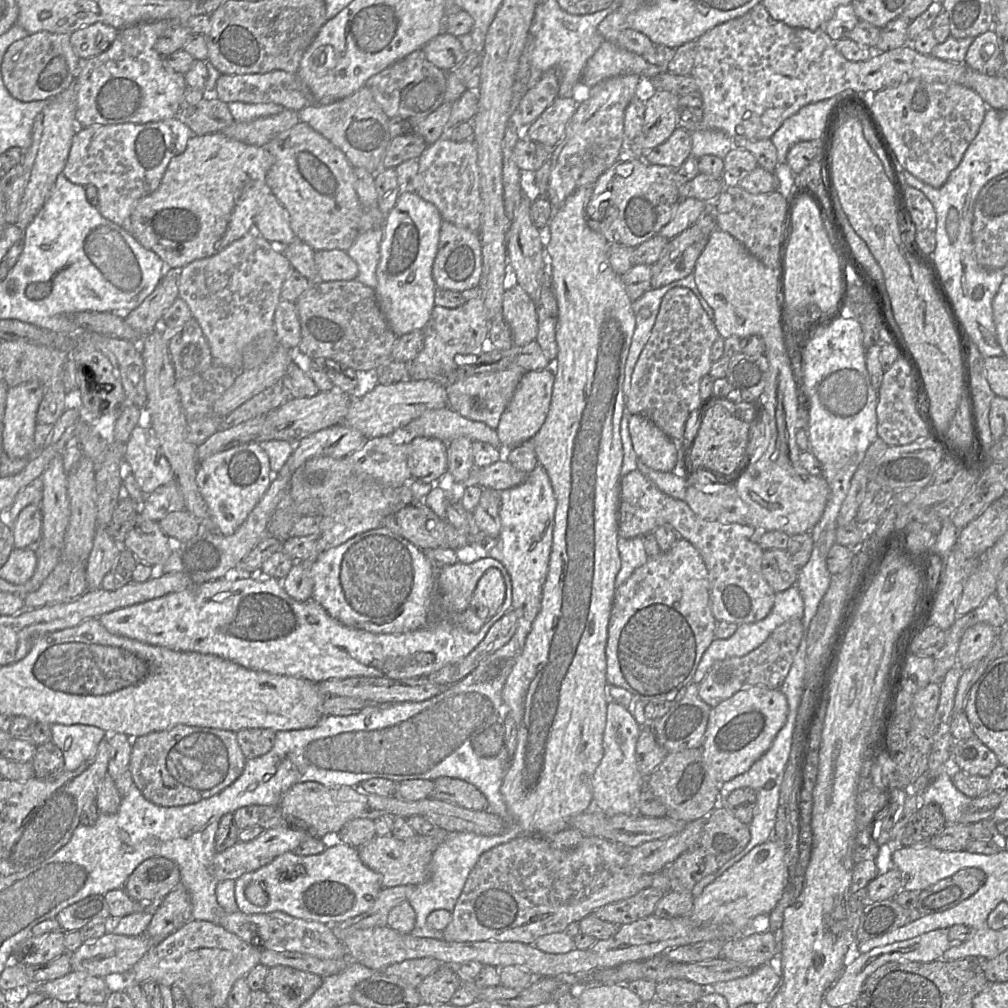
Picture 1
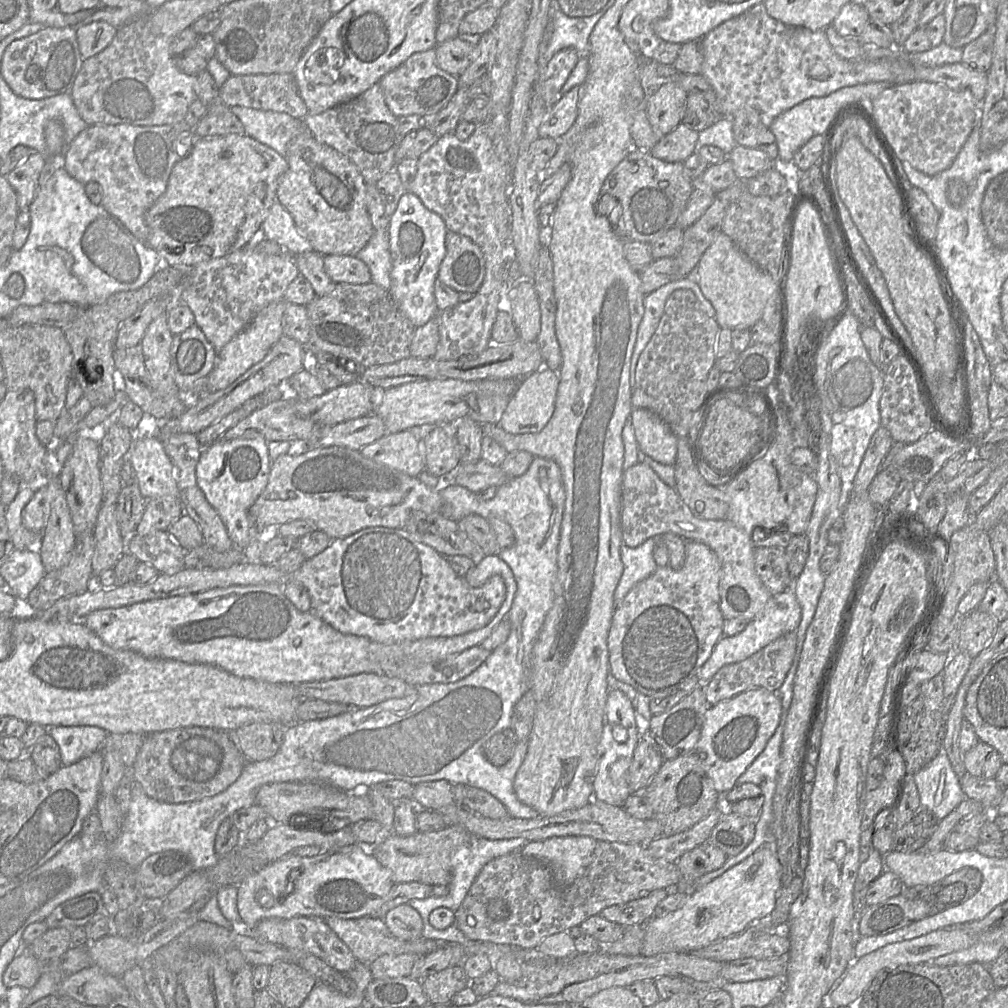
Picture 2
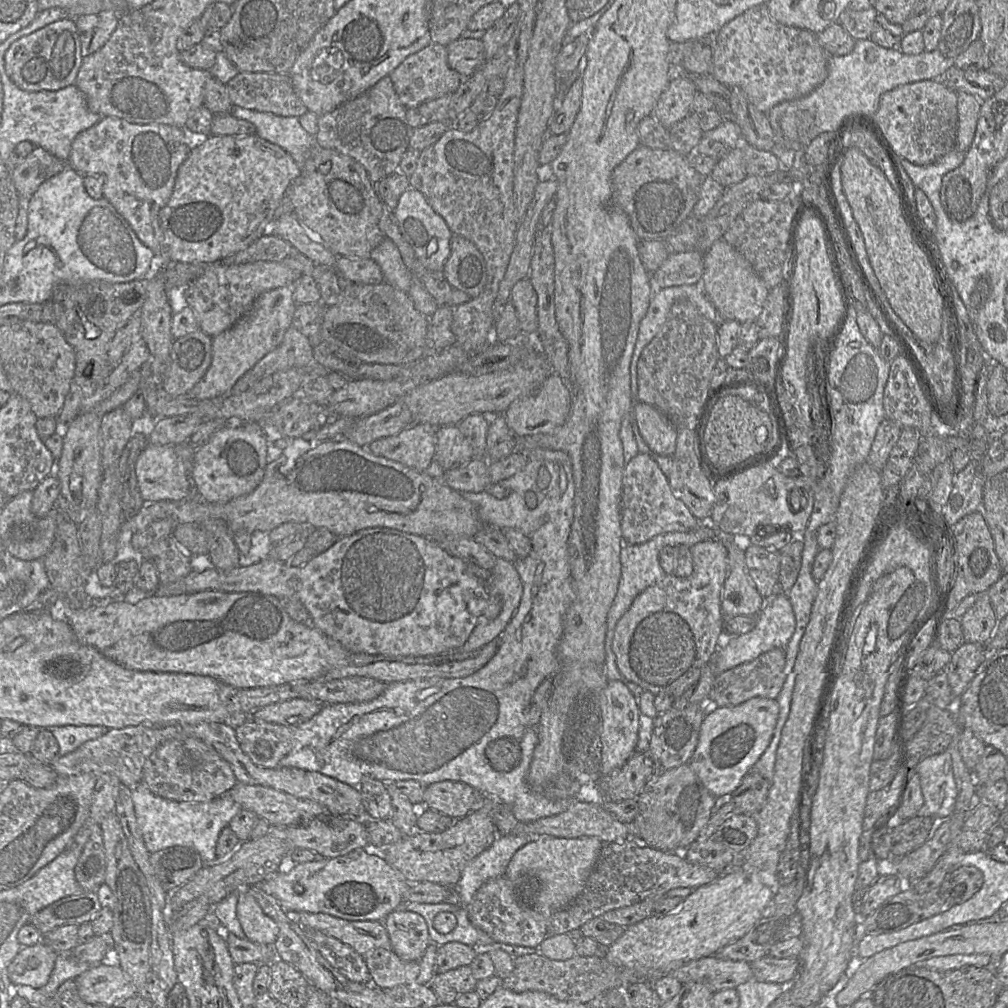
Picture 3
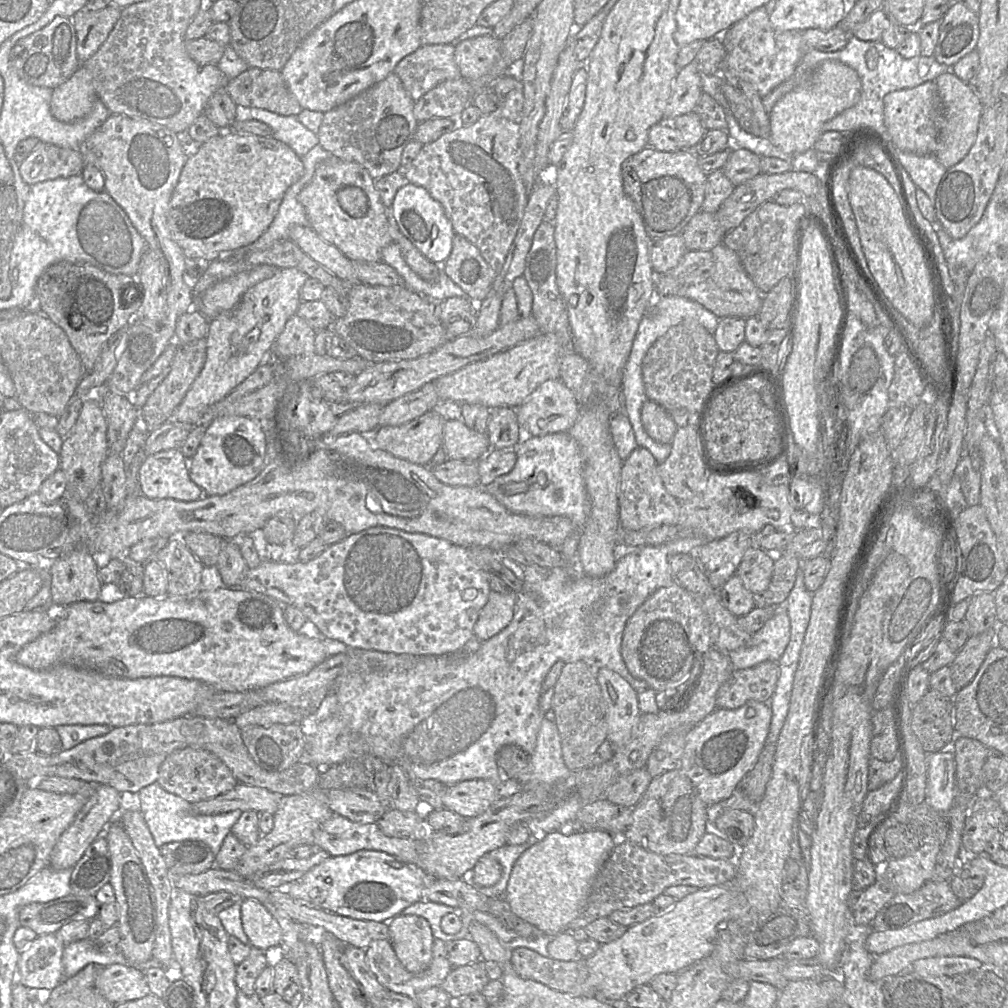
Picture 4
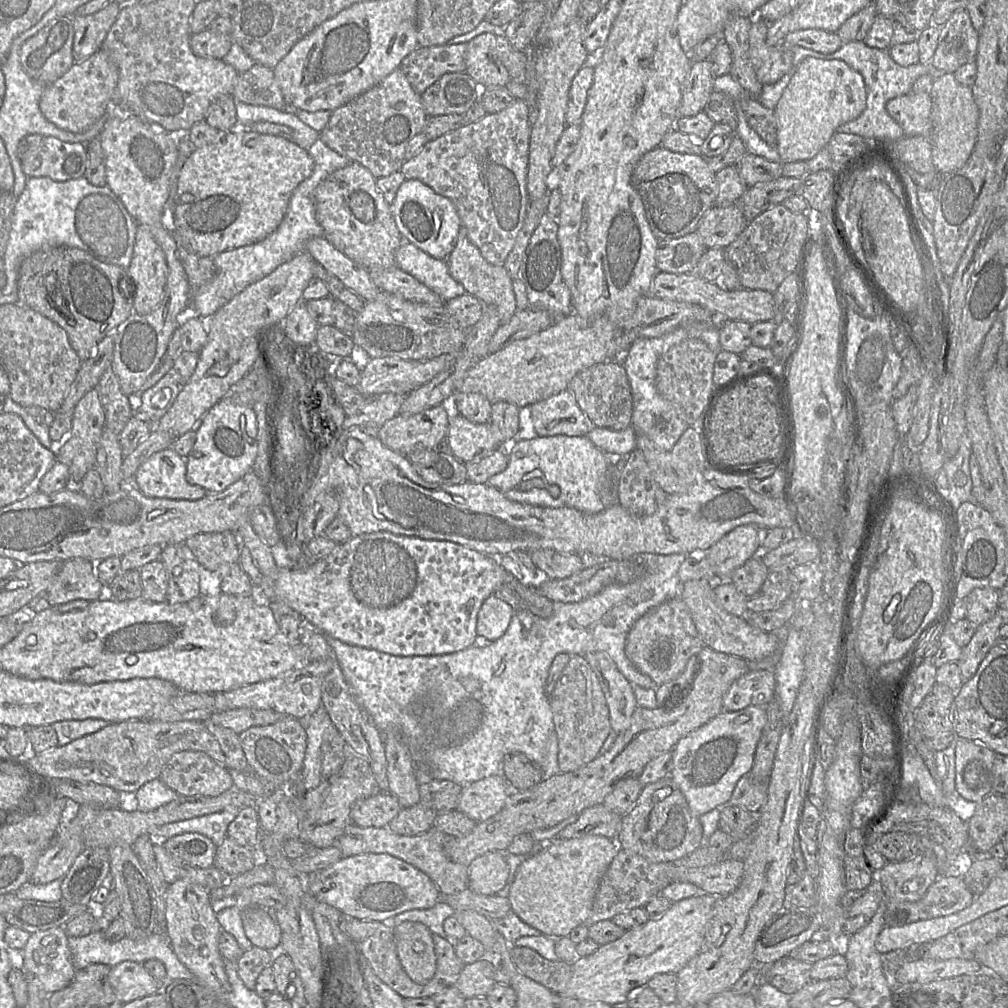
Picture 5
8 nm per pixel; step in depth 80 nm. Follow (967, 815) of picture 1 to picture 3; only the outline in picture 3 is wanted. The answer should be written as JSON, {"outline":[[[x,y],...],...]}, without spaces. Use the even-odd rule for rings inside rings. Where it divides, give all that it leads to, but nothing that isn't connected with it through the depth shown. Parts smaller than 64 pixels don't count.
{"outline":[[[946,750],[922,759],[915,770],[919,774],[924,804],[917,813],[941,821],[950,817],[955,809],[957,786],[952,759]]]}

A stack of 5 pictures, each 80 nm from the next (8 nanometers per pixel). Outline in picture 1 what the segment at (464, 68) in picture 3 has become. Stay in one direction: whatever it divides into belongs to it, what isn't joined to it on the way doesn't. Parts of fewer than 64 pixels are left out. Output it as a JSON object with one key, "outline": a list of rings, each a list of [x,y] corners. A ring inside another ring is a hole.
{"outline":[[[444,31],[427,42],[422,50],[429,62],[445,72],[455,69],[466,57],[459,39]]]}

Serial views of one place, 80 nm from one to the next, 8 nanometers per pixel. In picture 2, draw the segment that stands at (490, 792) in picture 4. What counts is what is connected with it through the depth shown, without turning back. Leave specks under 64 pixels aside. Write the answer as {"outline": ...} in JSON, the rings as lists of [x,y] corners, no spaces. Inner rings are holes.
{"outline":[[[445,780],[419,783],[414,786],[412,800],[427,810],[437,811],[455,803],[453,784]]]}

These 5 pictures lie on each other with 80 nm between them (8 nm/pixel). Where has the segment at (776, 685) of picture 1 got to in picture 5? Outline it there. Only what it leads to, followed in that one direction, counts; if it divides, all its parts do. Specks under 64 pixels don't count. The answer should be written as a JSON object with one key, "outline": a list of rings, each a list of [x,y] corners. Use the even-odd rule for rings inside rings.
{"outline":[[[750,670],[735,680],[723,697],[725,711],[738,711],[750,705],[766,707],[775,693],[773,670]]]}

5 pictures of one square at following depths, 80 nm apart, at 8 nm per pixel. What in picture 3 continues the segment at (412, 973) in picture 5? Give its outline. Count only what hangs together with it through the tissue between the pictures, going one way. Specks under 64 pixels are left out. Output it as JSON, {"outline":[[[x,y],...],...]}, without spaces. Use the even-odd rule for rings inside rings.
{"outline":[[[398,908],[383,920],[392,951],[404,961],[419,960],[430,944],[424,918],[414,912]]]}

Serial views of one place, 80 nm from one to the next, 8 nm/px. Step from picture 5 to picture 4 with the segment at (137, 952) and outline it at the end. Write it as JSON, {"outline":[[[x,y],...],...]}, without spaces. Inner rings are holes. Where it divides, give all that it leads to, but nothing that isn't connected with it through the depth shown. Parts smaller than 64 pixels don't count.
{"outline":[[[88,939],[65,945],[62,955],[65,979],[73,977],[88,964],[106,967],[112,964],[122,963],[127,962],[117,948],[107,952],[100,952],[94,948],[93,942]]]}

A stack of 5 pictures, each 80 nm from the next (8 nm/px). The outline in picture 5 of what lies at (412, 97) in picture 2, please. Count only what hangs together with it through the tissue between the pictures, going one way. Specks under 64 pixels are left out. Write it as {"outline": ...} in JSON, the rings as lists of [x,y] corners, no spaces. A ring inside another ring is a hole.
{"outline":[[[467,43],[418,46],[401,62],[414,91],[422,95],[441,76],[450,72],[465,72]]]}

